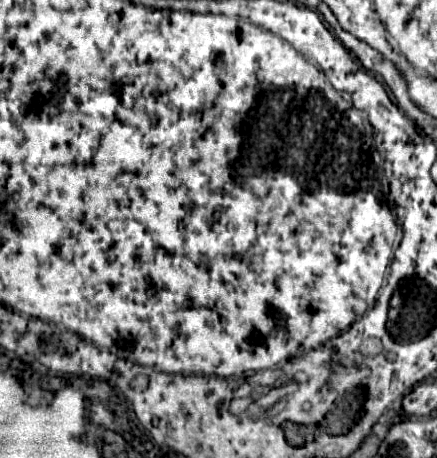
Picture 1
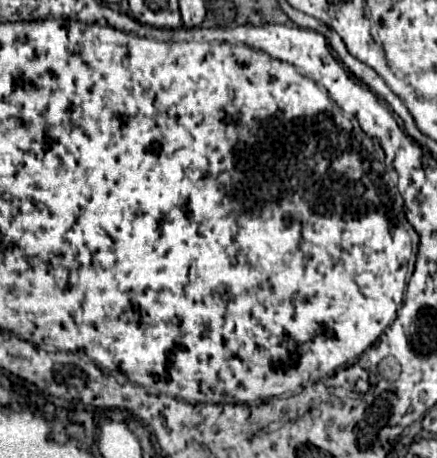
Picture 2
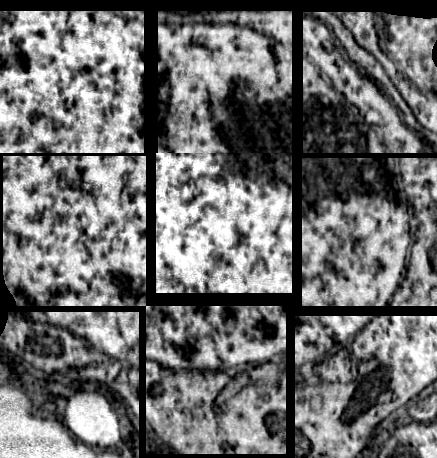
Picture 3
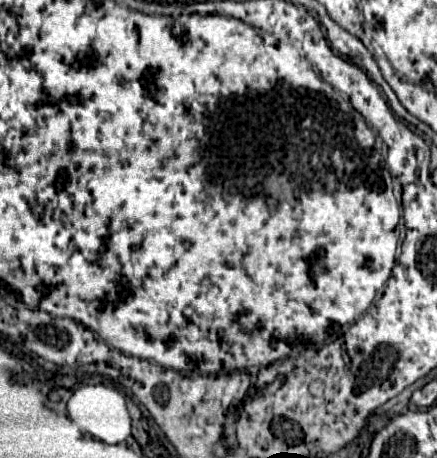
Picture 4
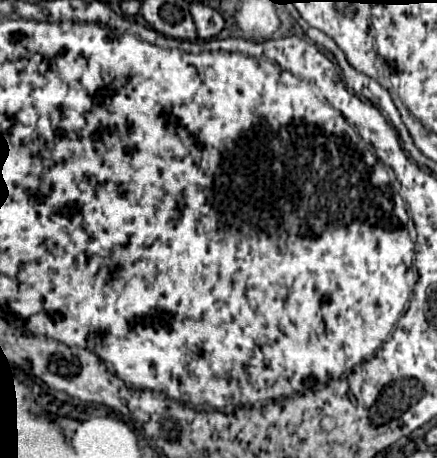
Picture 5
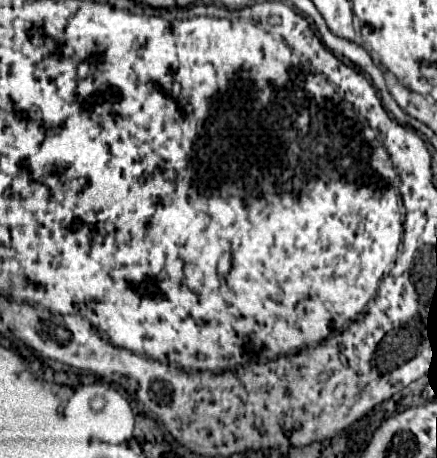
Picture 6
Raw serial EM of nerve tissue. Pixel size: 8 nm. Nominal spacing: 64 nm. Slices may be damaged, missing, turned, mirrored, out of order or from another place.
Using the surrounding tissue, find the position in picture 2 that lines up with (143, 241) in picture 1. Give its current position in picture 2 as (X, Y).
(157, 272)

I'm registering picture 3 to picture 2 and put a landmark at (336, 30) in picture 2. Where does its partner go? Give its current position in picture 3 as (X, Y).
(342, 18)

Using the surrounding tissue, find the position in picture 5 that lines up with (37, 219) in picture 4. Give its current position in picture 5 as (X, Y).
(50, 250)

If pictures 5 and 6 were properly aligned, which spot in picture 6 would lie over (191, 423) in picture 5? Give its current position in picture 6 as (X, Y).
(183, 388)

